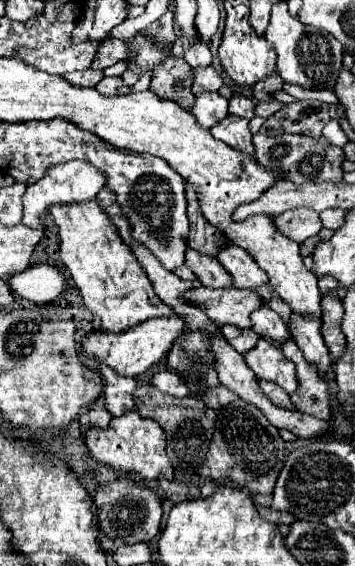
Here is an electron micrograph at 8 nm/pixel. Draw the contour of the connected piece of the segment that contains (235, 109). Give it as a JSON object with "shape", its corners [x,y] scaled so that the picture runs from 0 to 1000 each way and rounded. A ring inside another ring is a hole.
{"shape":[[[662,164],[645,178],[645,203],[668,203],[668,207],[690,207],[690,210],[713,210],[713,189],[718,182],[696,171],[685,171],[679,164]]]}

